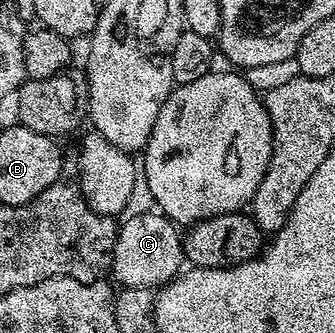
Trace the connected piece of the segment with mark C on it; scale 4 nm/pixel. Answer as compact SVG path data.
M152 211L137 212L134 216L126 215L120 221L111 276L121 288L157 290L180 276L186 267L185 245L178 225L169 217L162 216L160 211Z

